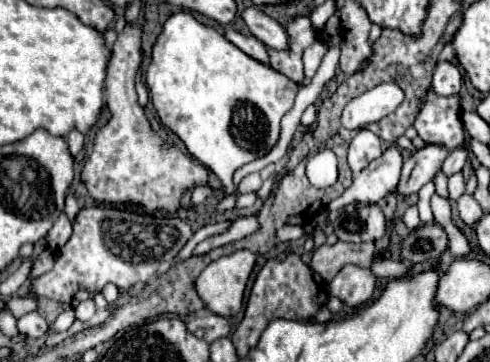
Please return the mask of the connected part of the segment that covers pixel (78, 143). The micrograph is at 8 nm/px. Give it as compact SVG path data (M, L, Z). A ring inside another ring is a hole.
M71 129L71 133L65 137L69 143L69 151L71 155L77 155L83 149L83 133L79 133L77 129Z

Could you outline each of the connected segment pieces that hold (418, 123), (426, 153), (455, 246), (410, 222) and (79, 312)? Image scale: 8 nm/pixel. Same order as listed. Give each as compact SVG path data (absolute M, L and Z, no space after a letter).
M427 89L415 117L413 127L427 143L443 143L445 147L457 147L465 139L461 123L461 95L437 95Z
M429 145L425 149L417 149L407 163L403 163L401 179L397 185L397 193L403 197L415 195L427 181L431 181L437 169L445 161L445 149Z
M445 225L445 231L447 231L447 235L449 235L449 247L451 247L451 253L453 253L455 257L467 255L467 253L471 251L467 237L463 235L463 231L461 231L457 225Z
M409 205L409 207L407 207L403 219L405 219L405 225L407 225L409 229L417 229L417 227L421 225L421 221L419 221L419 213L417 213L417 207L415 207L415 205Z
M85 299L85 301L81 301L81 303L75 307L75 317L77 317L79 321L89 321L89 319L93 317L93 313L95 313L95 303L93 303L93 299Z

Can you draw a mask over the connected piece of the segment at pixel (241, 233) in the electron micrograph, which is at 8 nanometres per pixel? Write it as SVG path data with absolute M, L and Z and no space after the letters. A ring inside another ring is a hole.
M243 215L243 217L237 217L231 221L231 227L219 235L213 235L213 237L207 237L205 241L201 241L193 255L203 255L215 247L221 247L221 245L227 245L227 243L233 243L233 241L239 241L251 233L255 233L259 229L257 225L257 219L253 215Z

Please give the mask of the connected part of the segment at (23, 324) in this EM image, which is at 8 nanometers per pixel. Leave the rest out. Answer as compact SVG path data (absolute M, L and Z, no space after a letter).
M33 311L33 313L19 317L19 331L31 339L37 339L37 337L43 337L49 331L49 327L45 319L37 311Z

